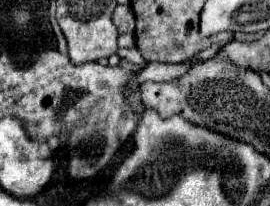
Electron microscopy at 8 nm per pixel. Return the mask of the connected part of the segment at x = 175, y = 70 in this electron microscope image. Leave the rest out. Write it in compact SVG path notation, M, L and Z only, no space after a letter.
M148 63L142 69L138 81L140 83L144 83L144 81L170 81L174 77L184 75L190 65L192 63L178 63L178 65L172 65L172 63Z

